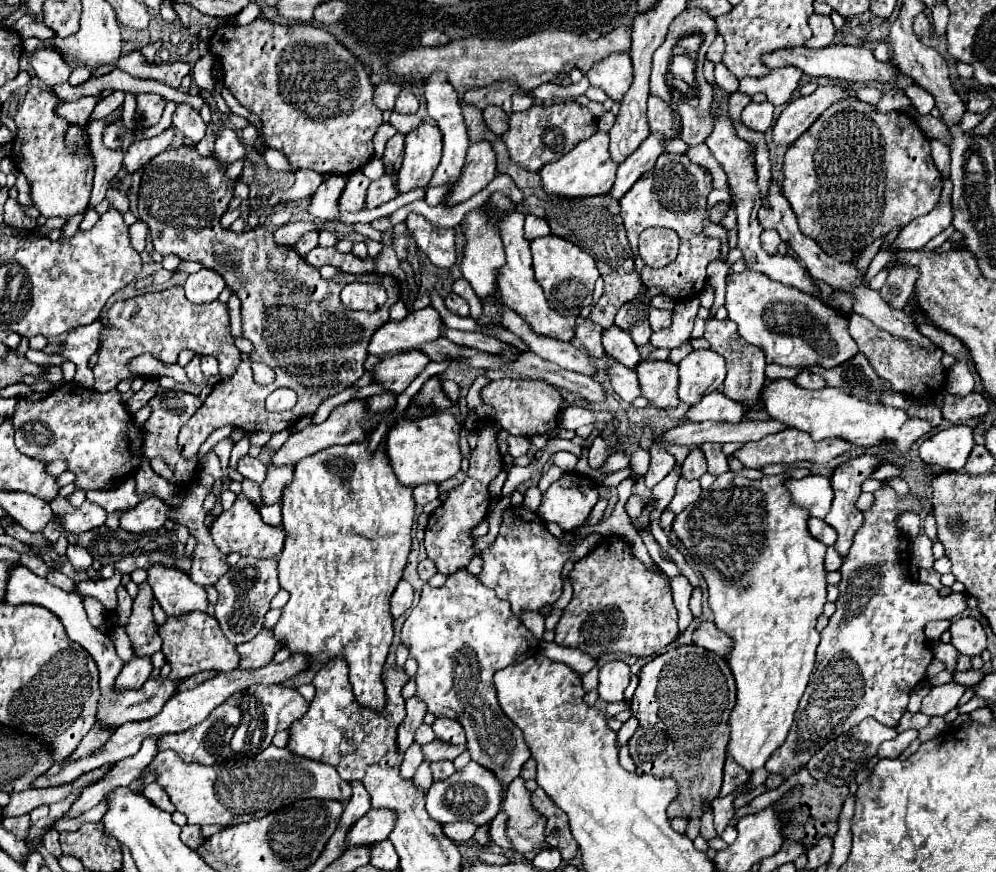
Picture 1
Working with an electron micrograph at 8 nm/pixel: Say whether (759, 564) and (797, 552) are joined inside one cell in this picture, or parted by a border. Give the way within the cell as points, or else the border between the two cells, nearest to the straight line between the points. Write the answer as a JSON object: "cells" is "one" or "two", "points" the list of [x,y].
{"cells":"one","points":[[783,561],[787,567],[793,562]]}

